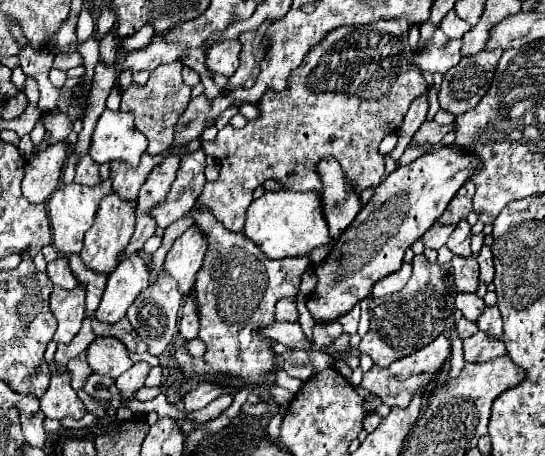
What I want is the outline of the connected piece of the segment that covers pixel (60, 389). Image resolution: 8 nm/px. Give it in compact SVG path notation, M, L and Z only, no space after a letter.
M51 367L51 383L47 391L43 393L41 401L41 411L45 413L47 419L81 419L87 409L83 401L77 397L77 393L71 387L71 375L69 373L59 373L55 367Z

